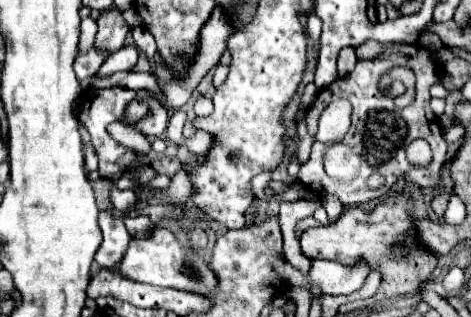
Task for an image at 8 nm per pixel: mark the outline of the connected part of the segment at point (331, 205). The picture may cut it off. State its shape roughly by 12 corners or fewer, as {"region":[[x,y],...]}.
{"region":[[324,196],[326,212],[328,212],[330,222],[342,216],[340,200],[334,196]]}

